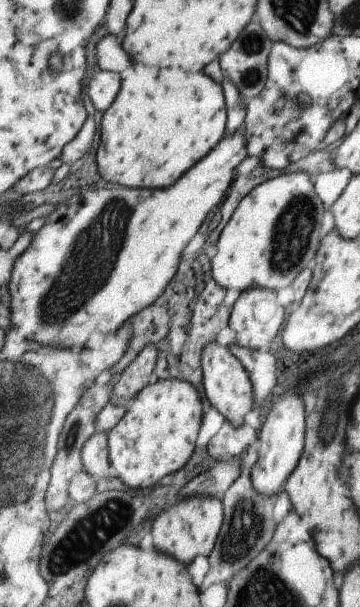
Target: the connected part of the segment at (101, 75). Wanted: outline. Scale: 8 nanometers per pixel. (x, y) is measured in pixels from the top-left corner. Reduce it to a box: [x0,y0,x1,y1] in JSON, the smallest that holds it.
[88,70,122,112]

